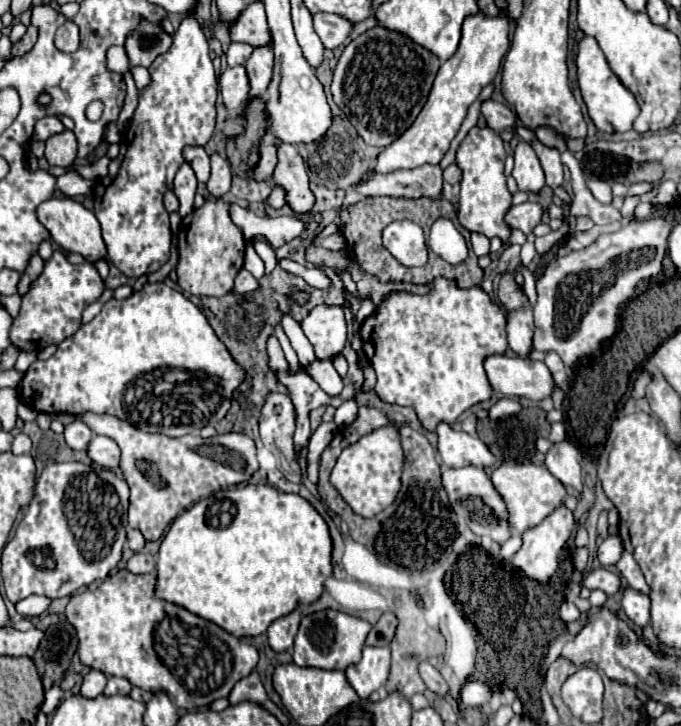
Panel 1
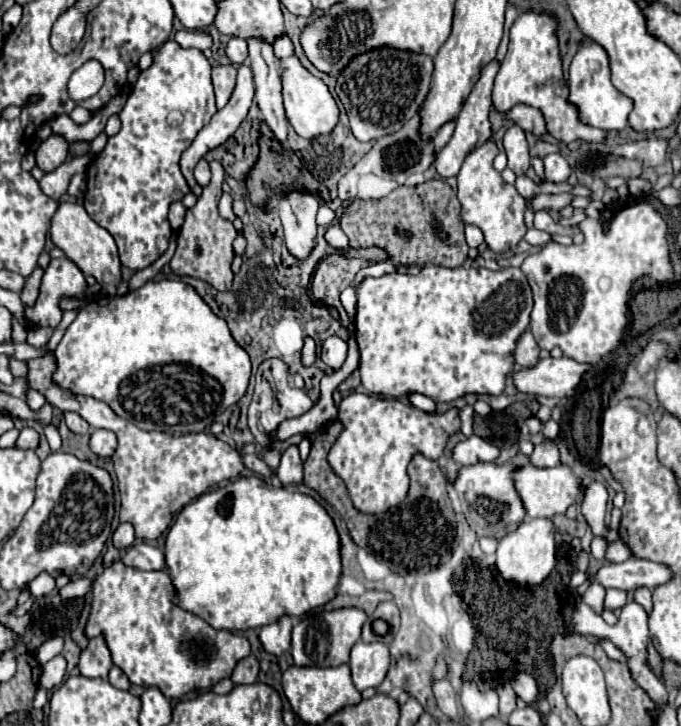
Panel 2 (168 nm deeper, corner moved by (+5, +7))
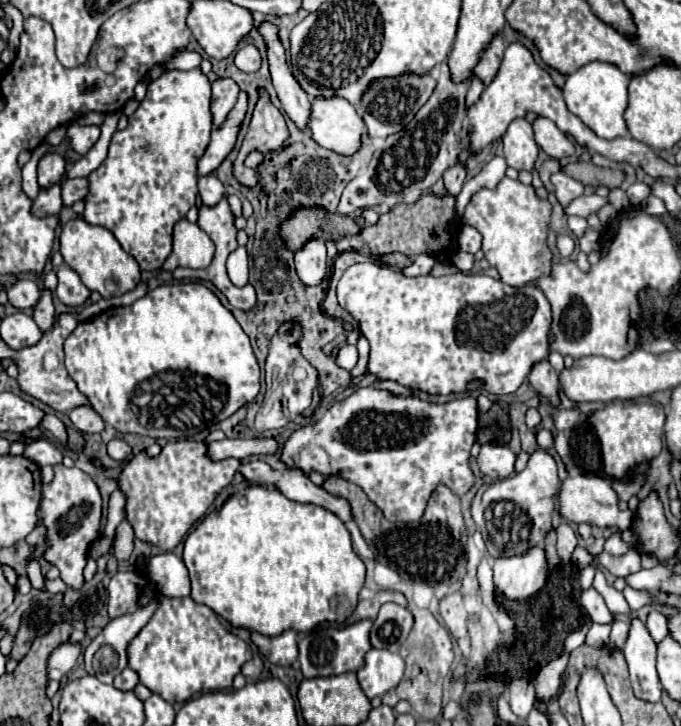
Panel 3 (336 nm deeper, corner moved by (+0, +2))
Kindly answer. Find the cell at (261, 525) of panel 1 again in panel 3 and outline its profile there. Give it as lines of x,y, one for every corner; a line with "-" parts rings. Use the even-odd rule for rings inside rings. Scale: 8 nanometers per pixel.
248,486
240,492
236,492
234,496
230,496
220,510
212,510
208,516
204,516
186,536
182,560
190,572
190,582
192,582
192,594
190,596
192,596
192,600
212,608
218,616
226,618
234,628
246,628
246,630
260,632
266,636
278,636
280,632
284,632
288,628
292,628
296,632
308,632
320,622
344,622
356,608
358,592
364,586
364,576
366,576
364,562
354,554
350,534
348,534
344,522
336,514
332,514
326,508
320,508
316,504
300,504
300,502
288,500
284,494
270,490
270,488
264,488
264,486

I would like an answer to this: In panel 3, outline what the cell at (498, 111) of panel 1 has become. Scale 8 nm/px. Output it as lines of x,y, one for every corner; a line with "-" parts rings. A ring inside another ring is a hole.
538,116
536,120
532,120
532,128
534,128
536,144
550,158
566,158
574,154
574,142
564,132
560,132
552,120

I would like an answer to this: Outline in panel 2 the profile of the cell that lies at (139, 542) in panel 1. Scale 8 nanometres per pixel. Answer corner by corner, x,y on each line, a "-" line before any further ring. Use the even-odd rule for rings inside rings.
119,523
117,529
113,531
113,545
117,549
127,549
133,545
135,541
135,533
133,533
133,525
131,523

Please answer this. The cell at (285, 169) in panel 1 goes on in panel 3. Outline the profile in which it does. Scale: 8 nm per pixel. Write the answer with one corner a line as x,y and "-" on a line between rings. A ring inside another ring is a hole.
322,238
308,240
296,254
294,266
306,286
316,286
326,274
326,244

